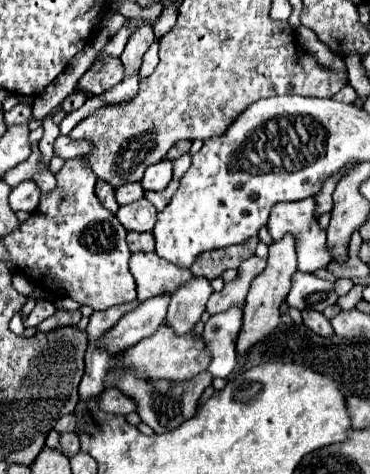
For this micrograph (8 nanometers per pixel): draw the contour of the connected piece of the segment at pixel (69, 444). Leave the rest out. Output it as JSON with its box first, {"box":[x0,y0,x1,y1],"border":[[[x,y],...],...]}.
{"box":[59,433,80,457],"border":[[[62,433],[59,443],[64,447],[66,457],[70,457],[70,455],[80,451],[80,439],[78,439],[76,433]]]}

